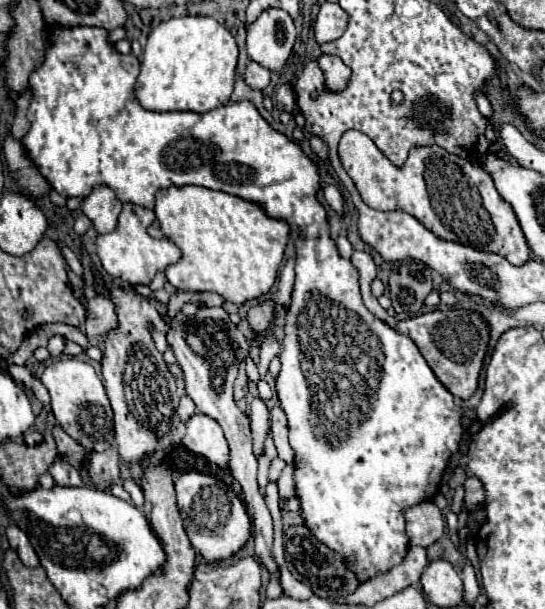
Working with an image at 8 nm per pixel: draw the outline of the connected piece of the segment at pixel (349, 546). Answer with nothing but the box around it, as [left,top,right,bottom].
[22,26,464,582]

